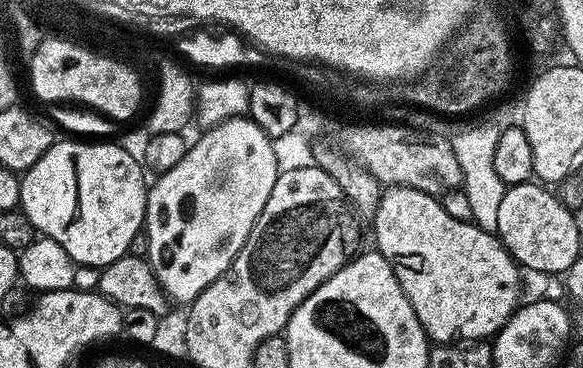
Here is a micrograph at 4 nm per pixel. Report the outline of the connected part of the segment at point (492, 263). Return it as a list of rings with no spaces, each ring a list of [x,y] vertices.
[[[389,187],[382,194],[381,203],[371,219],[373,235],[377,238],[376,250],[393,266],[403,293],[411,301],[411,309],[415,309],[415,317],[434,344],[488,340],[496,336],[522,302],[523,271],[517,260],[501,244],[496,234],[485,231],[472,221],[465,222],[449,216],[440,198],[410,187]]]

